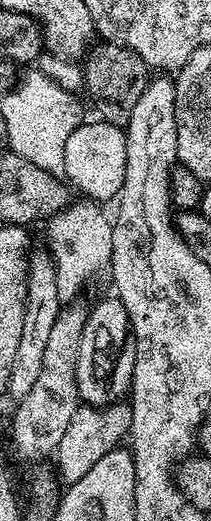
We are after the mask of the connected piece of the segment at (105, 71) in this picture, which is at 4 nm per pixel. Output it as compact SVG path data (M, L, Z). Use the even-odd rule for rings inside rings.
M97 42L88 49L83 60L84 91L89 91L89 100L97 107L96 115L109 124L128 125L131 110L135 110L135 102L139 102L139 94L143 94L151 79L149 65L135 54L135 50L127 50L118 44Z

